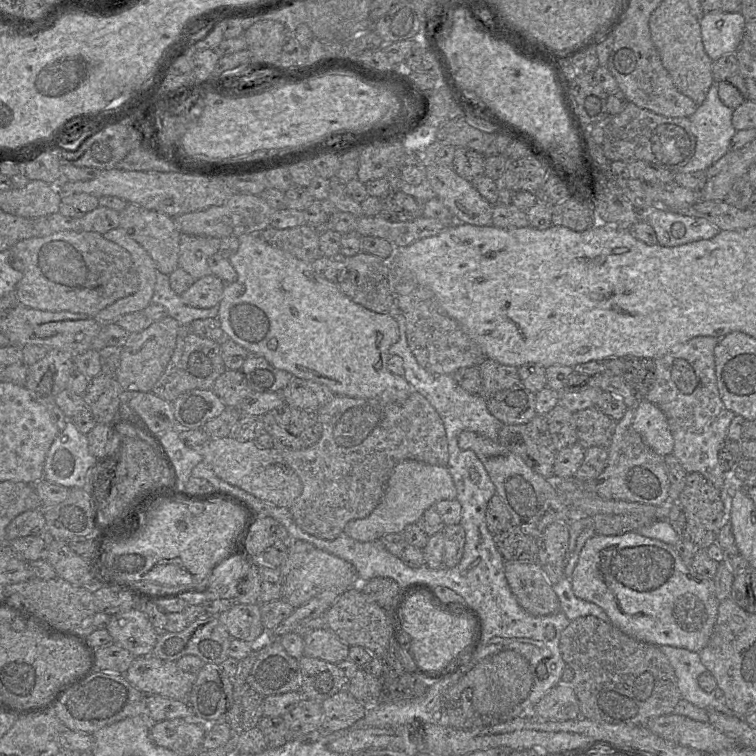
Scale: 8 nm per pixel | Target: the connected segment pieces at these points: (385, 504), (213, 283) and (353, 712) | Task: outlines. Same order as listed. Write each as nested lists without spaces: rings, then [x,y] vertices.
[[[415,460],[398,463],[392,470],[384,496],[377,507],[362,519],[349,521],[344,533],[360,541],[378,541],[391,533],[403,533],[406,526],[416,523],[439,501],[456,499],[456,487],[446,466],[430,465]]]
[[[209,274],[194,282],[181,296],[183,302],[193,308],[207,309],[218,306],[223,298],[225,283]]]
[[[346,688],[327,698],[321,704],[321,730],[324,733],[348,731],[361,722],[367,708]]]

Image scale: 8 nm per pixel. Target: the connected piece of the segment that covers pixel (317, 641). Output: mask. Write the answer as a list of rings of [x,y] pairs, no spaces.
[[[327,627],[303,636],[304,655],[338,664],[348,659],[349,645]]]

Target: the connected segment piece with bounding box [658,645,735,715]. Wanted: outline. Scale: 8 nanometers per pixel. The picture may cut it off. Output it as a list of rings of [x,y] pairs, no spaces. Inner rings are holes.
[[[669,645],[658,647],[669,659],[675,671],[682,699],[700,708],[735,715],[723,700],[718,700],[713,692],[706,692],[699,686],[697,679],[707,669],[701,662],[698,652]]]

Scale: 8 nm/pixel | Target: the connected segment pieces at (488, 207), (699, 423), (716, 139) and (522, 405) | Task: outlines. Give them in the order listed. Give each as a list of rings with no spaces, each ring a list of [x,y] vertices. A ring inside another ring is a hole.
[[[427,164],[427,179],[436,197],[451,212],[455,222],[476,226],[492,225],[493,205],[451,166]]]
[[[697,336],[674,346],[664,356],[654,359],[656,380],[645,400],[655,404],[665,414],[674,439],[673,454],[687,472],[700,473],[717,489],[725,491],[733,483],[719,462],[719,450],[727,439],[727,431],[736,416],[728,410],[719,394],[715,372],[714,350],[720,339],[712,336]]]
[[[714,82],[707,93],[705,100],[689,117],[691,130],[696,137],[695,152],[689,162],[679,169],[681,173],[706,171],[730,151],[731,139],[736,130],[732,125],[733,110],[723,104],[718,94],[718,83]]]
[[[515,384],[485,399],[489,412],[502,424],[526,424],[537,415],[536,396],[522,384]]]

